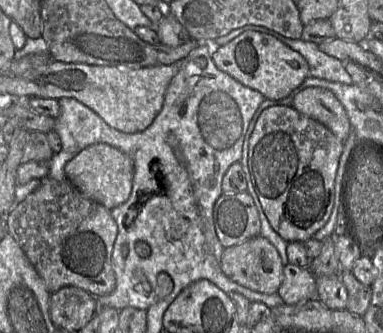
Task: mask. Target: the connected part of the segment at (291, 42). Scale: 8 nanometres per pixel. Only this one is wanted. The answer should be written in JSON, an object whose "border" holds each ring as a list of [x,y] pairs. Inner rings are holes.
{"border":[[[246,25],[232,30],[225,36],[218,37],[214,41],[220,47],[229,43],[231,40],[246,31],[256,31],[271,35],[291,49],[299,52],[308,62],[309,77],[325,79],[343,84],[353,84],[352,77],[345,70],[344,64],[338,59],[320,51],[317,44],[304,41],[301,38],[290,39],[263,26]]]}

